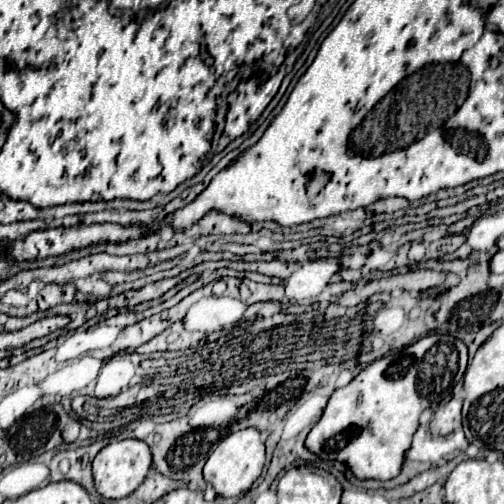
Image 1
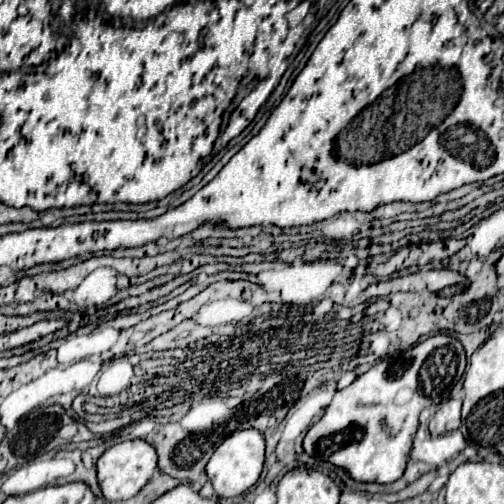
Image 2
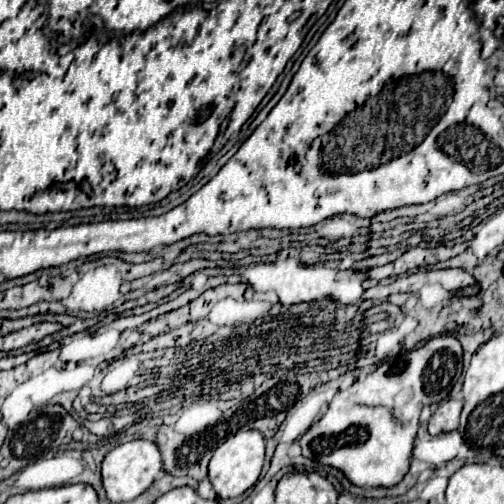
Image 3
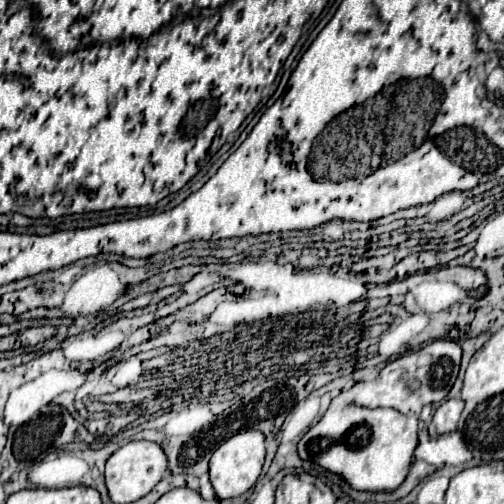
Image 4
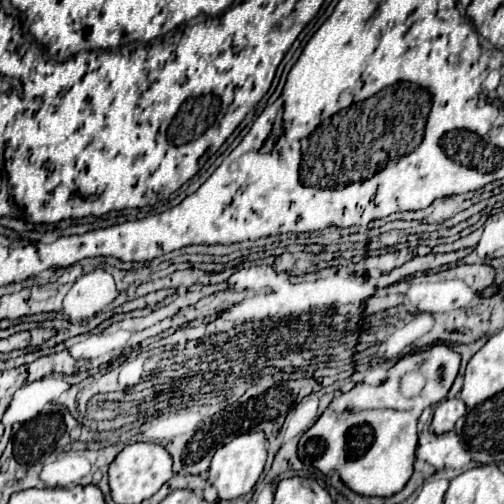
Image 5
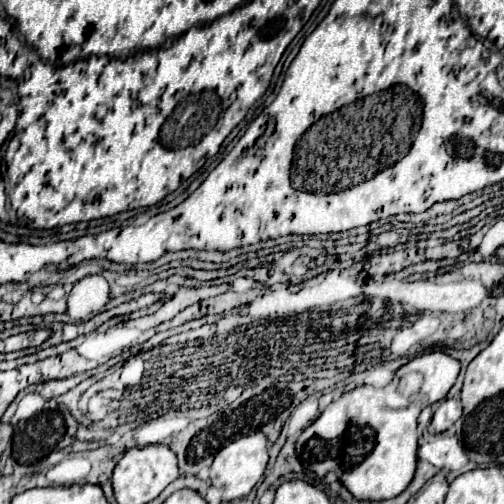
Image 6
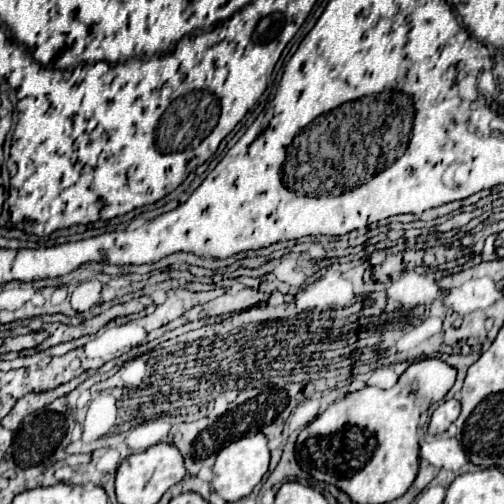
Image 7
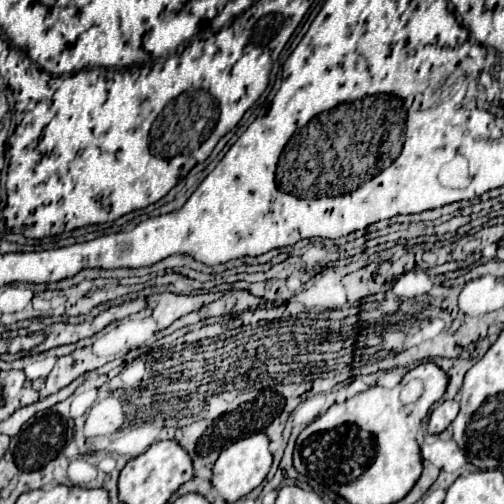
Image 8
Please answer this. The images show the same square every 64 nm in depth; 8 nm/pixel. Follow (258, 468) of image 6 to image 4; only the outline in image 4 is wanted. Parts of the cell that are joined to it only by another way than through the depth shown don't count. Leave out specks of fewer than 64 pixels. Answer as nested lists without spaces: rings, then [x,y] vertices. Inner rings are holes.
[[[246,430],[246,432],[238,432],[216,448],[210,460],[210,482],[216,490],[218,498],[238,498],[240,494],[248,492],[264,466],[266,457],[265,438],[262,432],[256,430]]]

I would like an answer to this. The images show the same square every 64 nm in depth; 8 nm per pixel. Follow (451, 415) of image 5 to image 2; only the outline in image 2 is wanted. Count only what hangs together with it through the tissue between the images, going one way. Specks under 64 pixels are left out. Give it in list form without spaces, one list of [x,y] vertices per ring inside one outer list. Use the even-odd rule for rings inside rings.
[[[446,400],[438,406],[438,412],[430,420],[430,434],[438,436],[460,428],[460,408],[462,400]]]

